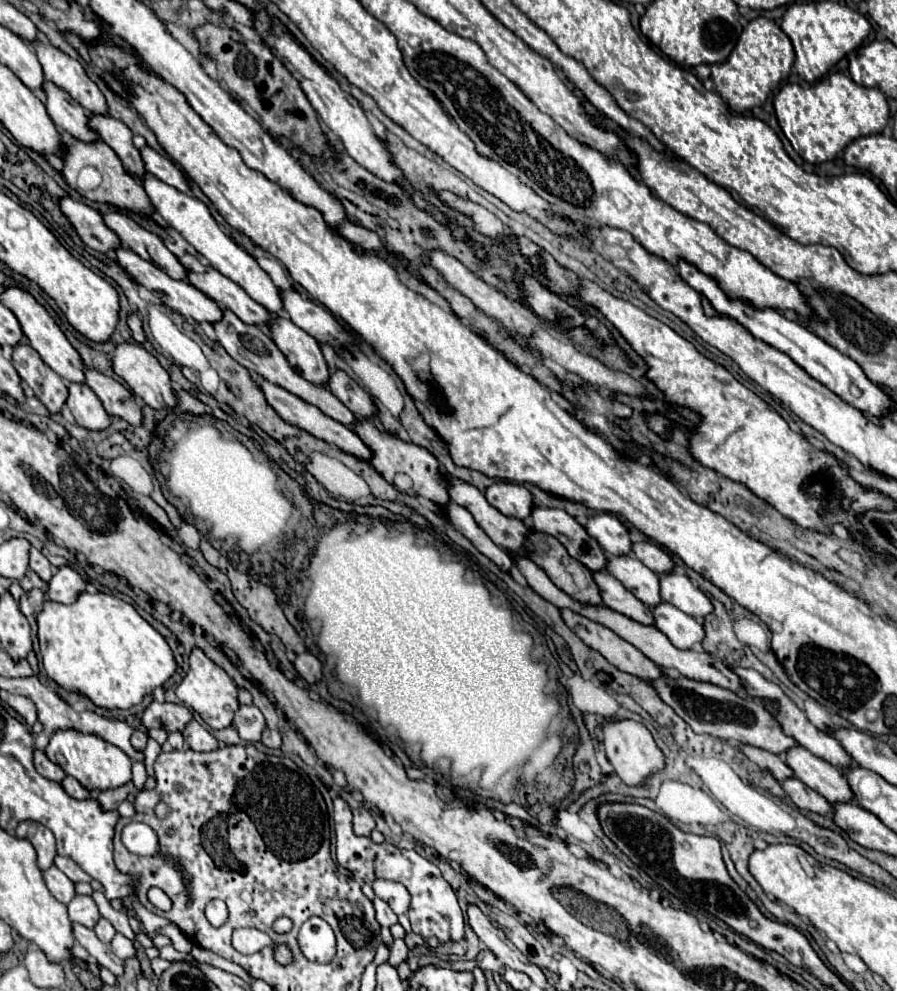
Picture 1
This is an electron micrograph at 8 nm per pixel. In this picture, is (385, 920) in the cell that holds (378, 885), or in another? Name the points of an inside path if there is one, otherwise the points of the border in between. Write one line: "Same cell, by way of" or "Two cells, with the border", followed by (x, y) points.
Two cells, with the border (374, 898), (382, 899), (383, 901), (385, 901), (385, 903), (388, 903), (389, 907), (391, 907), (391, 909), (398, 916)

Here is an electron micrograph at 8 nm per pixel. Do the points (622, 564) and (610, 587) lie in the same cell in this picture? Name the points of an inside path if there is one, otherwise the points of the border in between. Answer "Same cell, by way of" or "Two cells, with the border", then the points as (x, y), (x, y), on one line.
Two cells, with the border (606, 570), (615, 579), (618, 579), (639, 601), (642, 601), (650, 608)

